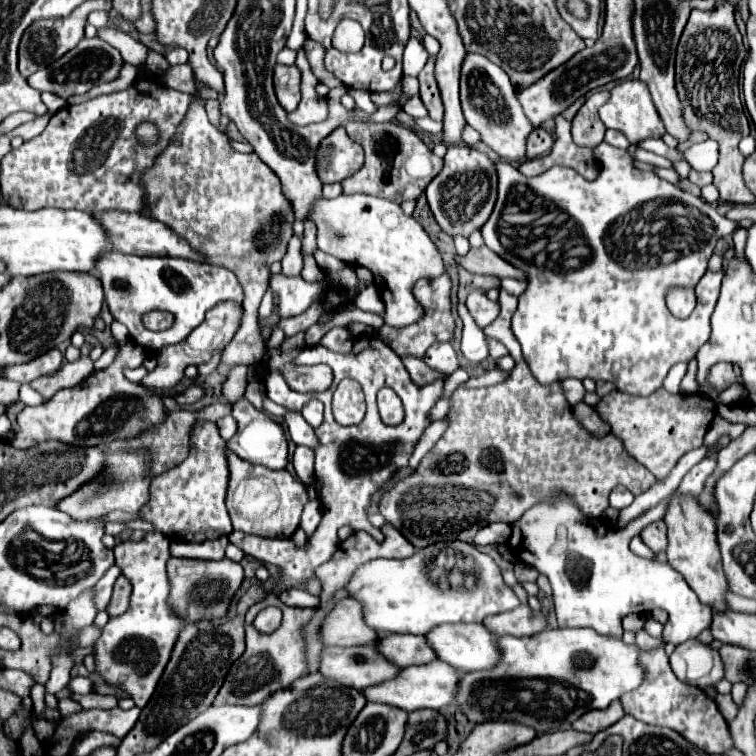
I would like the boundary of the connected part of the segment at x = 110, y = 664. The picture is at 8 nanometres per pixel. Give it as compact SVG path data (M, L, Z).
M149 532L141 542L125 540L115 548L115 562L133 586L131 602L125 614L109 618L101 636L95 640L91 654L95 658L95 674L111 688L129 694L139 708L145 708L153 696L157 682L171 658L171 650L179 640L185 620L169 606L171 582L167 576L167 560L171 558L169 538L161 532Z

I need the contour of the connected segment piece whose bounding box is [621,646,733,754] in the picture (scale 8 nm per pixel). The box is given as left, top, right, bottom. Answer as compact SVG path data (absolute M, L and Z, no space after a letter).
M663 646L653 652L641 652L641 660L643 660L641 664L647 668L647 678L641 684L641 688L623 694L621 704L627 714L647 724L657 724L677 730L679 734L683 734L683 738L687 738L693 746L697 746L707 754L723 754L733 748L729 726L723 714L719 712L717 704L703 690L695 686L687 686L673 674Z

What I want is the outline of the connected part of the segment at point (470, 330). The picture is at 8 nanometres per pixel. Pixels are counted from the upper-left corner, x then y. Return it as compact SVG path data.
M459 302L457 312L463 320L463 338L461 338L461 352L469 362L483 362L489 358L489 336L483 334L483 328L471 318L469 310L463 302Z

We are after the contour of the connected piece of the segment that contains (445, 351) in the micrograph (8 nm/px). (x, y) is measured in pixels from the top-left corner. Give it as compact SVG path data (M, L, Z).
M437 342L433 344L427 354L423 356L423 360L441 372L455 372L455 350L449 342Z

